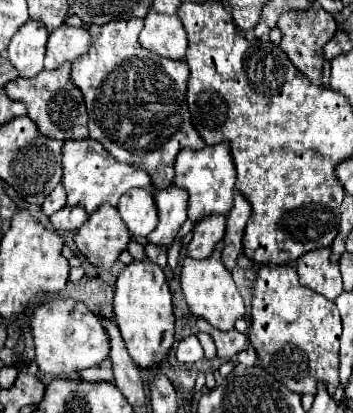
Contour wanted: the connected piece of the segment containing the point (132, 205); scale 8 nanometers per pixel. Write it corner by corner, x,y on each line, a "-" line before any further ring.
129,189
117,209
133,237
147,237
157,227
157,205
147,189

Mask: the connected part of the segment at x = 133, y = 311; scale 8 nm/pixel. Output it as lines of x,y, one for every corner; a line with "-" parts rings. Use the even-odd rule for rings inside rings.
133,259
129,265
125,265
115,283
113,313
121,329
125,347
137,367
149,369
155,363
165,361
167,351
173,345
175,317
167,277
157,263
153,263
151,259

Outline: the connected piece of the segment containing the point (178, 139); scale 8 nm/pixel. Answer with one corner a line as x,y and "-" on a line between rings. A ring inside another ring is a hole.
121,19
109,21
107,25
91,25
91,49
73,61
71,79
83,91
85,105
89,111
89,137
103,143
103,147
123,163
131,163
145,169
151,175
153,187
167,187
173,181
173,161
179,149
203,149
205,143
195,131
189,109
187,109
187,77
189,65
185,59
175,61
161,57
139,43
143,19

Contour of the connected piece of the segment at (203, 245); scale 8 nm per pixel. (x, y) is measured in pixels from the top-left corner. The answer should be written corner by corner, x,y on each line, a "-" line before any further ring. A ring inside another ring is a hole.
205,217
201,225
193,225
193,237
187,245
187,255
193,259
205,259
213,251
215,243
225,235
225,217

